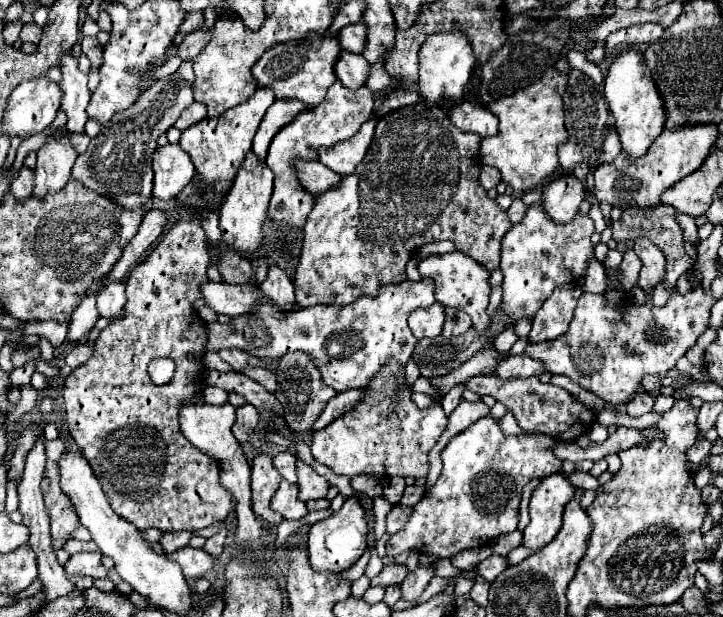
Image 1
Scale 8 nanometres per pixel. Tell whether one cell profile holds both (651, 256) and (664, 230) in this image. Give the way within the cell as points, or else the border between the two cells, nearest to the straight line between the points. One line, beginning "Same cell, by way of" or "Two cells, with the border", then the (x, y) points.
Two cells, with the border (647, 238), (657, 248), (661, 249), (666, 258), (665, 282), (658, 285), (652, 291), (651, 297)

